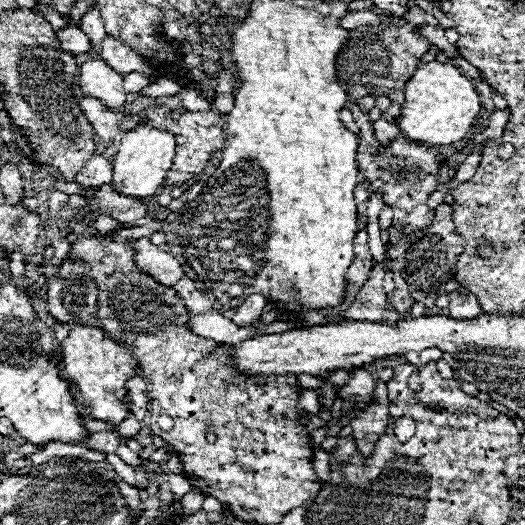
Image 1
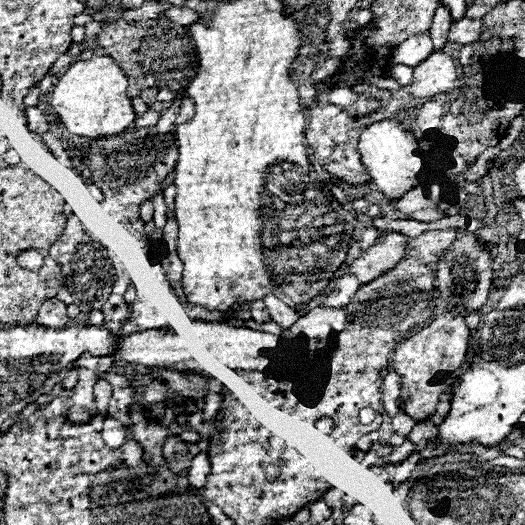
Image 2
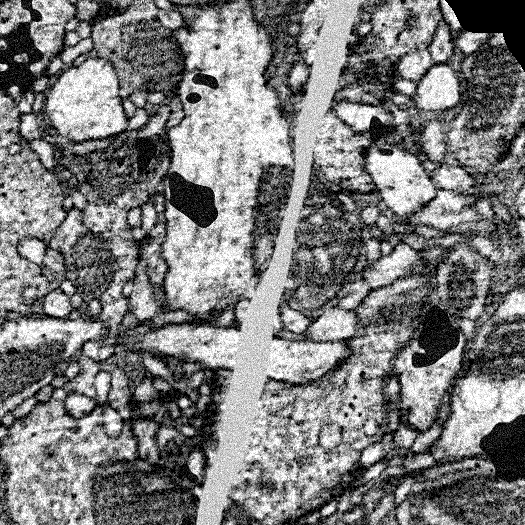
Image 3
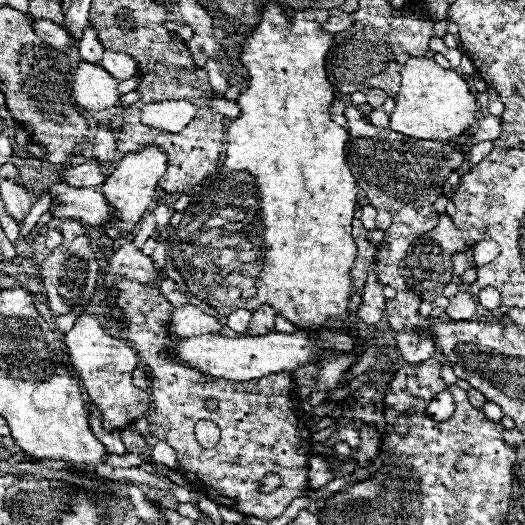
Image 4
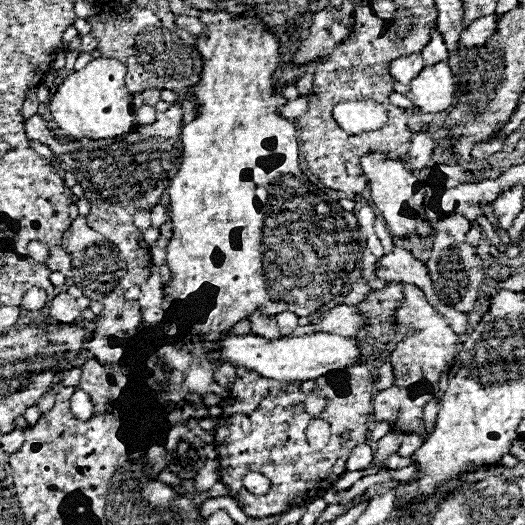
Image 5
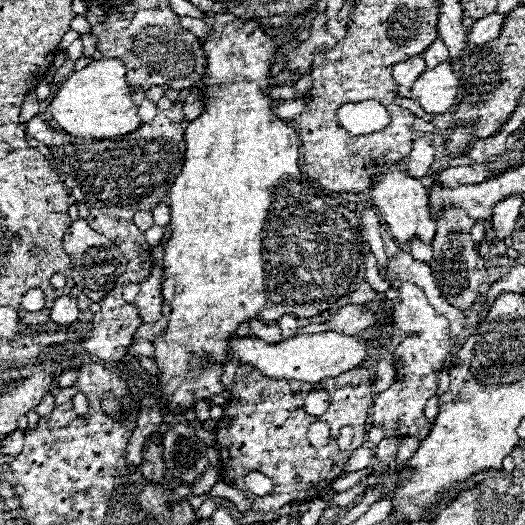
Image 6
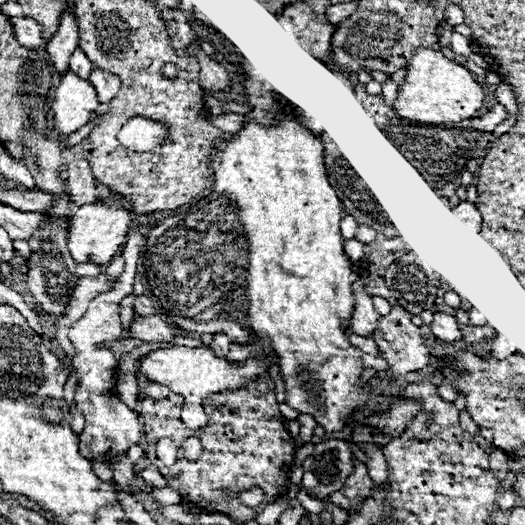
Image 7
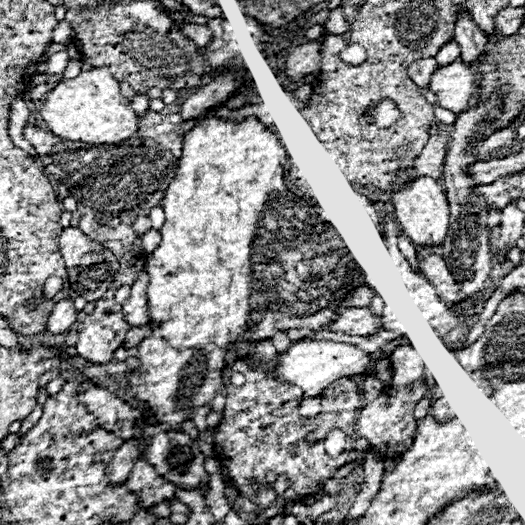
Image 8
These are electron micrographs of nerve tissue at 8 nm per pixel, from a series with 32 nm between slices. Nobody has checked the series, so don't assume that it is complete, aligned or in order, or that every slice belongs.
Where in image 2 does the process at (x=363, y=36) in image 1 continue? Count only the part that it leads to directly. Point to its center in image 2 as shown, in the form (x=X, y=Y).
(x=155, y=54)

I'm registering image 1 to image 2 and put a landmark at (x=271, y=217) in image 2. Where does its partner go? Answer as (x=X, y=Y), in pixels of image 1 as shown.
(x=255, y=219)

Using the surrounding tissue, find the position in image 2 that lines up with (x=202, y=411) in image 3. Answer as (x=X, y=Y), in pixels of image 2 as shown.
(x=211, y=418)

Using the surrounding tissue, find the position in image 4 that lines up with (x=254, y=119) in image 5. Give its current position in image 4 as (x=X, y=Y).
(x=270, y=119)

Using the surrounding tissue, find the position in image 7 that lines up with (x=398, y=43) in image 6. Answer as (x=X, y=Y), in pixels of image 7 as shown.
(x=118, y=51)

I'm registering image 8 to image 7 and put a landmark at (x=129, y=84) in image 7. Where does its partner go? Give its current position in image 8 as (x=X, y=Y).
(x=395, y=68)

